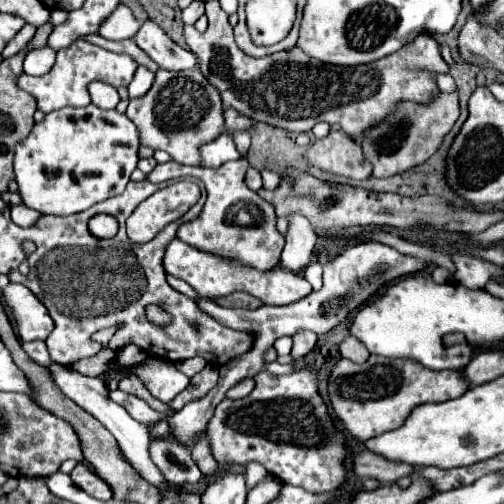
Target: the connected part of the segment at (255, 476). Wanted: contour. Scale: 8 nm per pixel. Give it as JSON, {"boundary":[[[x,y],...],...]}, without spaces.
{"boundary":[[[248,462],[246,464],[246,486],[248,488],[252,488],[254,484],[258,484],[264,476],[266,476],[266,470],[258,462]]]}

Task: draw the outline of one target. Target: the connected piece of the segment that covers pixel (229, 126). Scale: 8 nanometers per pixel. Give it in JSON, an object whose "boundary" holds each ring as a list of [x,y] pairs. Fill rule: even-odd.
{"boundary":[[[226,108],[224,110],[224,132],[232,136],[234,132],[242,132],[242,130],[252,130],[252,120],[236,114],[236,110],[232,108]]]}

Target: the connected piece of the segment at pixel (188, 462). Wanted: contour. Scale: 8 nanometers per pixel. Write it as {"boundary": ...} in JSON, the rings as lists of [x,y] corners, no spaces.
{"boundary":[[[152,440],[150,456],[172,484],[202,484],[204,476],[196,462],[190,458],[190,450],[176,440]]]}

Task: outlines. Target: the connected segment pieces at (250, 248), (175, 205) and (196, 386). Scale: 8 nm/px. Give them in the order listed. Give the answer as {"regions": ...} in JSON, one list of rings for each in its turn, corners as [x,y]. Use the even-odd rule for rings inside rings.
{"regions":[[[[174,160],[166,162],[166,164],[158,164],[150,174],[148,180],[150,182],[166,182],[170,178],[180,178],[180,176],[196,176],[202,182],[206,182],[208,186],[208,200],[200,212],[200,216],[196,216],[190,222],[180,224],[178,228],[178,238],[202,252],[210,252],[210,254],[218,254],[220,258],[226,260],[238,260],[244,266],[252,266],[256,270],[272,270],[278,262],[280,262],[280,252],[284,248],[284,236],[276,230],[276,214],[274,214],[274,206],[270,206],[270,202],[262,200],[256,192],[252,192],[246,182],[244,182],[244,174],[246,174],[248,162],[242,160],[232,160],[222,164],[220,168],[200,168],[200,166],[186,166],[186,164],[178,164]]],[[[176,182],[158,190],[150,198],[146,198],[138,210],[128,218],[128,238],[132,242],[148,242],[160,232],[168,222],[186,214],[186,210],[196,204],[200,196],[200,188],[194,182]]],[[[206,364],[202,372],[198,372],[196,376],[192,376],[188,388],[186,388],[184,392],[180,392],[180,394],[170,402],[170,406],[172,406],[174,410],[180,410],[184,404],[188,404],[188,402],[192,402],[192,400],[196,400],[196,398],[202,398],[216,382],[218,382],[218,368]]]]}

